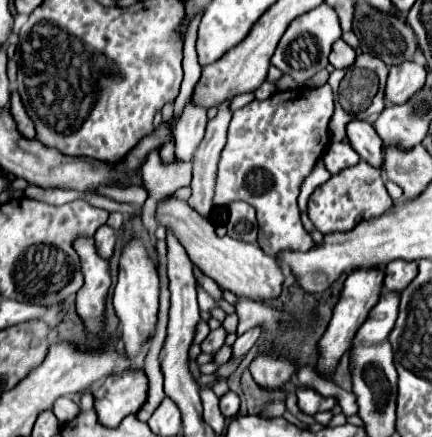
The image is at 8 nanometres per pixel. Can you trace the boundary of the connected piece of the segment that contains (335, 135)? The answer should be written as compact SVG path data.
M360 53L352 67L334 71L328 79L330 87L334 89L334 101L336 111L330 121L330 137L332 141L342 141L346 137L346 123L352 119L368 119L374 113L380 113L384 109L384 85L388 77L388 67L378 57L372 57L368 53Z

